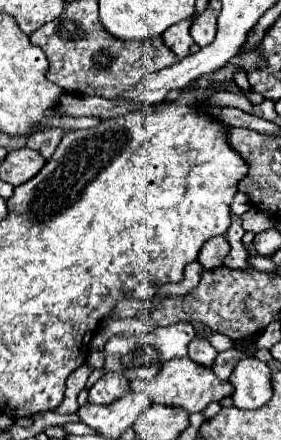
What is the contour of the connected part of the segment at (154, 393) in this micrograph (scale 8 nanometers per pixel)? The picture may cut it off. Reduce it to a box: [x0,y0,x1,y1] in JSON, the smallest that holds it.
[131,357,233,413]

